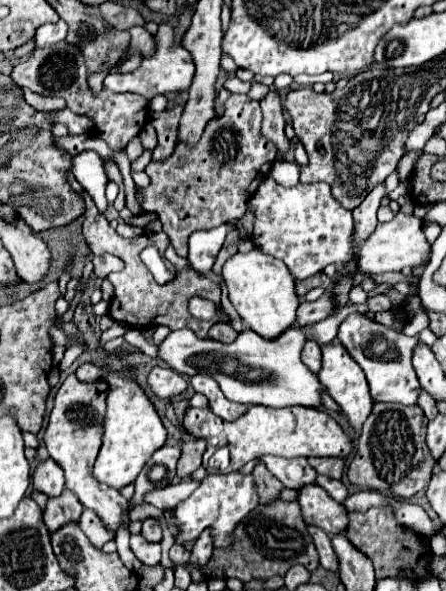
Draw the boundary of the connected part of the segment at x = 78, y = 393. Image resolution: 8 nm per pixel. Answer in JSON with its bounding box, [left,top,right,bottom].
[45,375,129,533]

